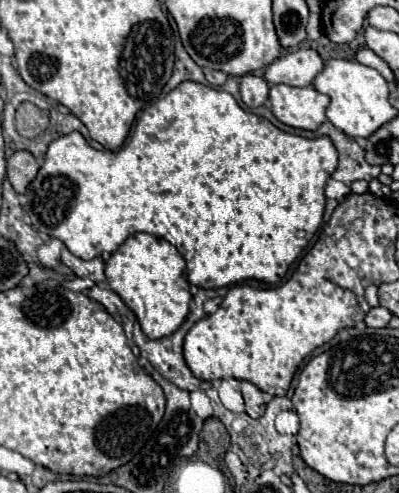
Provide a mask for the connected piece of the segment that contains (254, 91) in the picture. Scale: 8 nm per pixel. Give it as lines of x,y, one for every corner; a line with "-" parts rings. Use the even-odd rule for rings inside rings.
255,74
241,76
239,88
241,88
241,98
249,108
257,108
257,106
263,106
267,102
269,84
263,76
255,76

